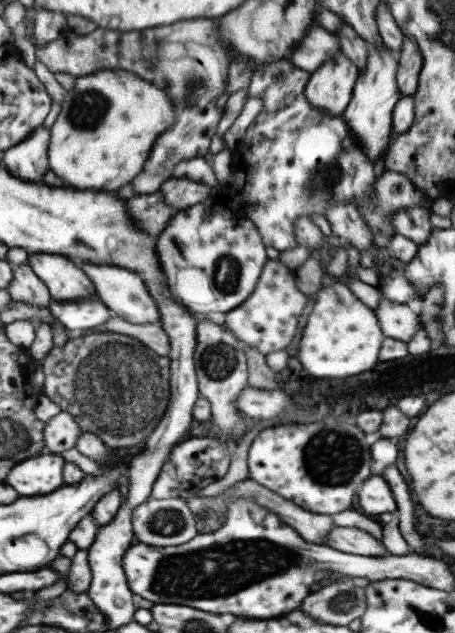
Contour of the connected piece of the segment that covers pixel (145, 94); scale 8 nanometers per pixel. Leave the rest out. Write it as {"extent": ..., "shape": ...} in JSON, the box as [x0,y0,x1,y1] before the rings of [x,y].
{"extent":[51,69,176,192],"shape":[[[105,69],[79,77],[76,87],[66,92],[62,111],[51,129],[51,170],[65,178],[70,186],[80,190],[92,188],[115,192],[128,186],[142,174],[158,138],[176,123],[176,106],[168,92],[139,74],[132,74],[126,70]]]}

